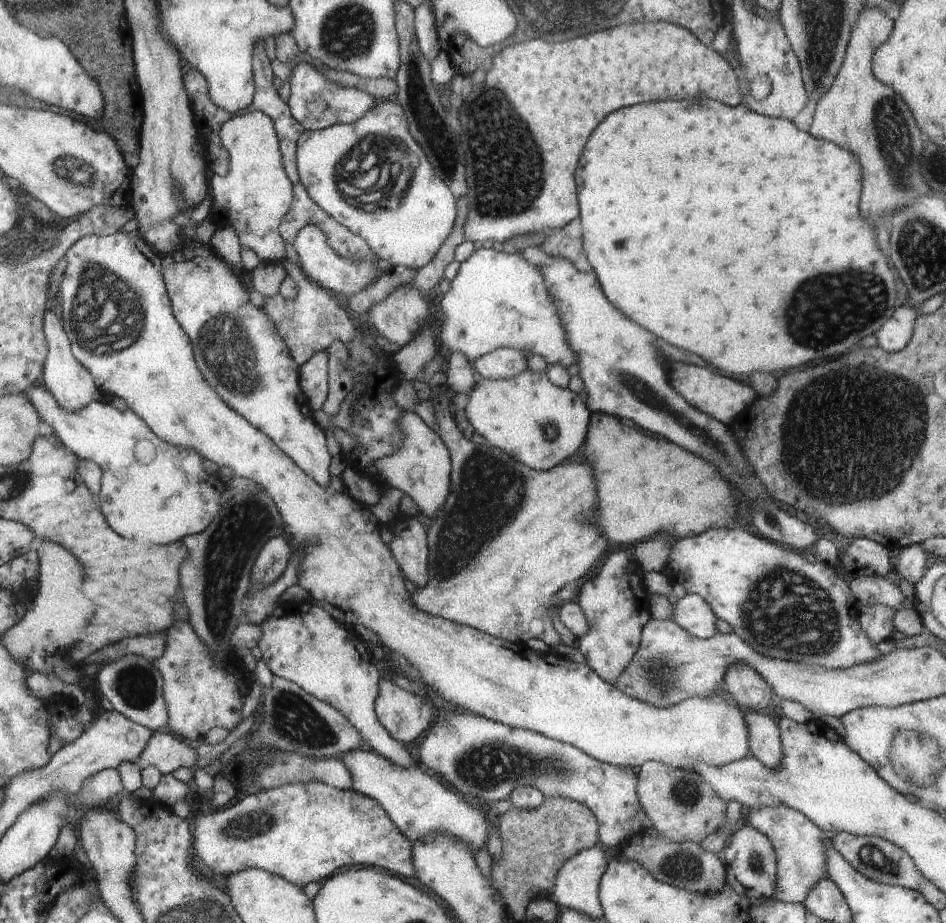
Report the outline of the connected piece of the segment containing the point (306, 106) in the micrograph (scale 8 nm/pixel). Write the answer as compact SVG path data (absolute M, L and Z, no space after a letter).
M298 60L289 80L291 93L287 105L293 119L306 131L317 131L337 124L352 124L376 104L370 93L356 86L349 87L329 81L306 61Z

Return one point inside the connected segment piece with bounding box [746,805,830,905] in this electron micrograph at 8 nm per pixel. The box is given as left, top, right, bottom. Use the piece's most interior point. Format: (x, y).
(797, 841)

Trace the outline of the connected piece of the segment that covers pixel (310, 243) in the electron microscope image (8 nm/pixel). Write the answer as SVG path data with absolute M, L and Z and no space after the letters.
M306 225L302 227L293 238L293 248L299 256L299 266L297 267L302 274L314 284L325 288L327 291L331 291L336 294L346 294L348 297L352 297L355 293L361 290L367 289L369 284L372 284L382 276L382 274L388 270L388 267L378 263L362 263L361 265L352 264L350 261L344 260L342 257L336 256L336 253L330 248L328 241L326 240L325 234L315 225Z

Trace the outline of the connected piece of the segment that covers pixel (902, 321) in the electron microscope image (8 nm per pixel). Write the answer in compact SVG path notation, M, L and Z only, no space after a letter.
M902 307L894 311L894 316L878 331L879 346L886 352L903 351L915 328L915 320L920 314L918 308Z

